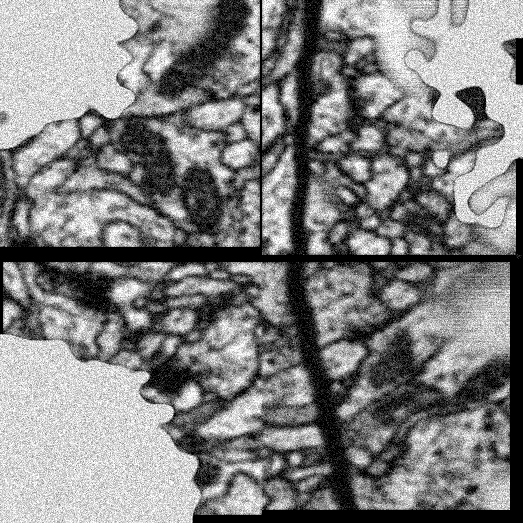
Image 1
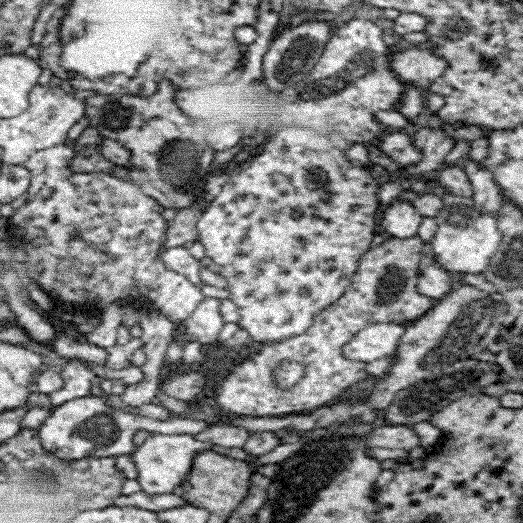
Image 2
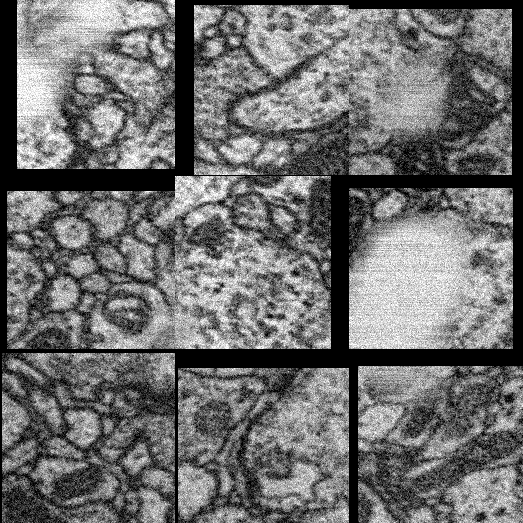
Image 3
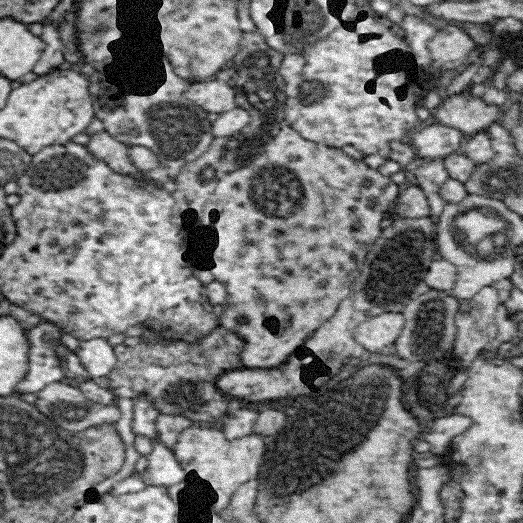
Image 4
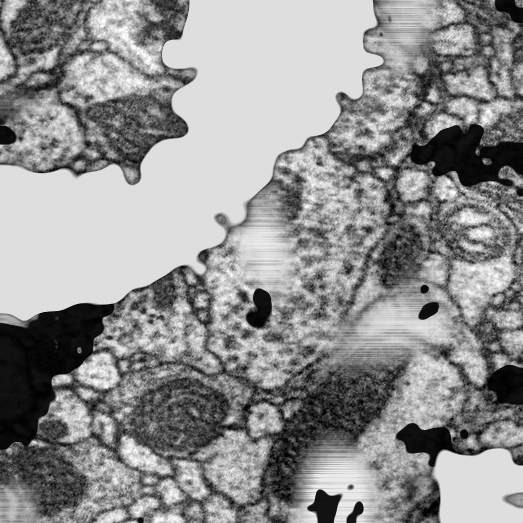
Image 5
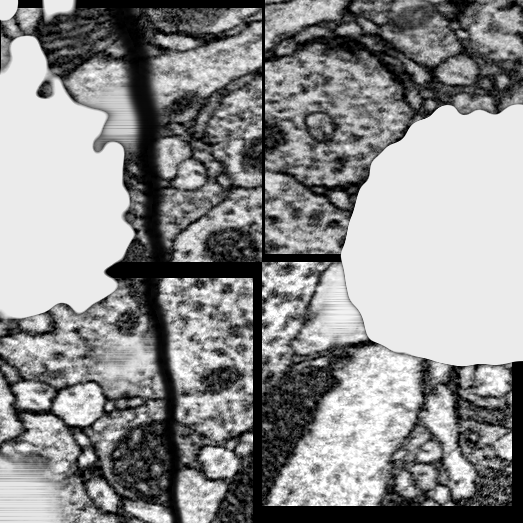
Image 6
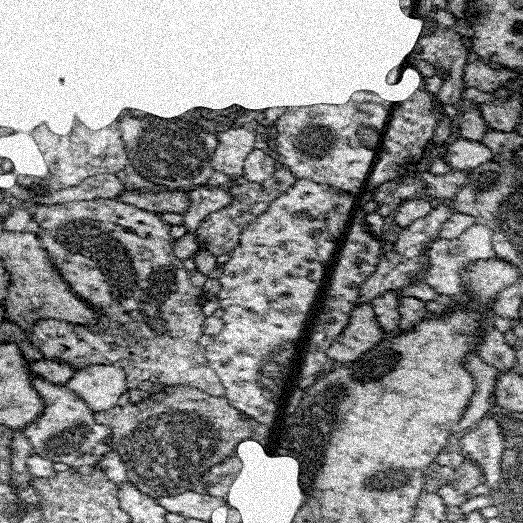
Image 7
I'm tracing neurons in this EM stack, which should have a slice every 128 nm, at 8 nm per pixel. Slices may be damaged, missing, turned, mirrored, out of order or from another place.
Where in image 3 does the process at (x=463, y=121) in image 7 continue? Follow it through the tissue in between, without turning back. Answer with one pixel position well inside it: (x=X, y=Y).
(x=140, y=257)

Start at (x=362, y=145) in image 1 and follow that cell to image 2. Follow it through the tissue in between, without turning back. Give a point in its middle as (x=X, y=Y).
(x=413, y=105)

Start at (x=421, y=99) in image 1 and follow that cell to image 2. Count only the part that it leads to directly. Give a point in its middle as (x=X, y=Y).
(x=509, y=64)

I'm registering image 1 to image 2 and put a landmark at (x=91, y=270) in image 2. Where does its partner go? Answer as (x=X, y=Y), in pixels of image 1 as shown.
(x=106, y=293)

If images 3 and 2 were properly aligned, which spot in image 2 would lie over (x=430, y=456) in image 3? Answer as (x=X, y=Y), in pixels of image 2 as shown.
(x=428, y=375)

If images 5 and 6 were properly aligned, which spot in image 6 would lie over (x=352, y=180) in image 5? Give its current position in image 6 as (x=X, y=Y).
(x=323, y=209)

